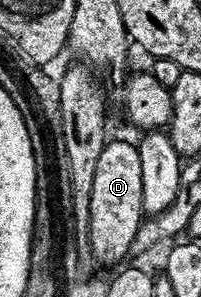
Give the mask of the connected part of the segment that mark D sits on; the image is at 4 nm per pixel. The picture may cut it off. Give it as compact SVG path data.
M115 138L108 139L106 146L101 150L101 158L97 158L97 174L93 174L93 194L89 194L89 230L85 234L86 239L91 239L89 244L89 251L95 255L99 262L111 264L114 260L123 260L126 256L129 256L131 247L135 241L135 235L139 229L139 225L143 223L145 219L145 213L143 211L143 202L141 194L141 154L138 147L134 143L131 144L127 140L115 140Z

